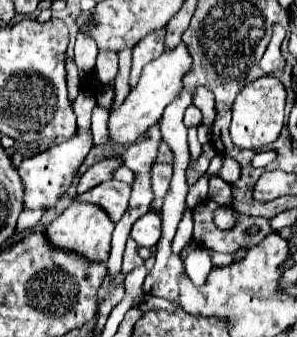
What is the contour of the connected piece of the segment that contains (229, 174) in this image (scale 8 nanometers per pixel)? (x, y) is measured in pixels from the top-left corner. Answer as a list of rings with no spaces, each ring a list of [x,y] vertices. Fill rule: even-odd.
[[[224,156],[224,166],[220,168],[220,178],[226,182],[236,182],[242,176],[242,168],[238,166],[238,162],[234,162],[234,158]]]

